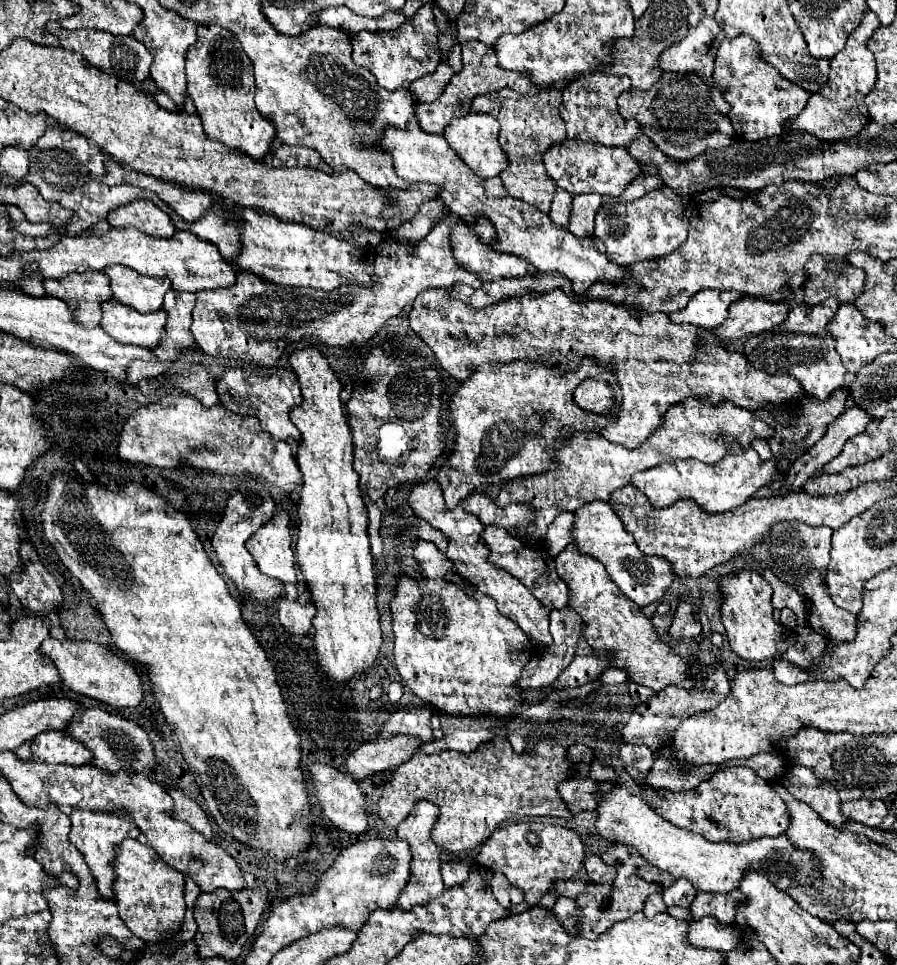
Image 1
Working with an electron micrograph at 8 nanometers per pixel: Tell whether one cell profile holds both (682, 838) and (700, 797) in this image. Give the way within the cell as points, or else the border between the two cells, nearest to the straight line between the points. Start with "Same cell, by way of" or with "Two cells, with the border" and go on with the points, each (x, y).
Two cells, with the border (642, 796), (644, 801), (660, 817), (667, 819), (674, 825), (678, 825), (678, 827), (689, 829), (692, 833), (697, 833), (712, 843), (740, 844)

